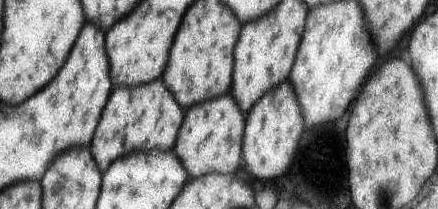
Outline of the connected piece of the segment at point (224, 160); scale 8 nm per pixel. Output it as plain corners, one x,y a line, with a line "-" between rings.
230,91
197,104
198,106
192,106
186,112
184,124
178,132
180,142
176,142
174,146
176,156
182,160
184,168
188,170
192,178
208,174
208,172
222,172
222,174
236,172
238,166
242,168
246,114
238,106
238,102
235,102
235,97

